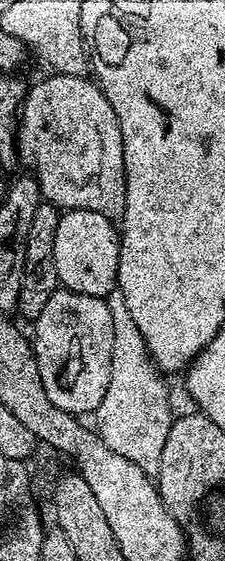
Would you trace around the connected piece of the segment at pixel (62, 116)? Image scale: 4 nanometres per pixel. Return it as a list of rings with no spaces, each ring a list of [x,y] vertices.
[[[52,73],[51,78],[43,78],[36,86],[32,85],[26,96],[23,97],[23,109],[19,123],[19,136],[17,139],[17,154],[28,166],[26,168],[34,175],[37,184],[40,186],[42,197],[50,205],[58,206],[60,211],[64,210],[88,210],[89,212],[101,212],[108,216],[122,215],[123,209],[127,207],[125,196],[125,156],[123,155],[123,141],[121,140],[121,128],[117,124],[117,116],[109,104],[109,100],[99,89],[98,85],[90,77],[78,78],[77,76],[65,76],[64,74]]]

